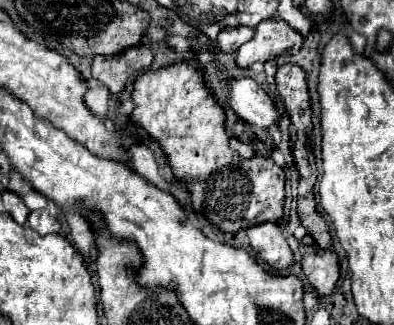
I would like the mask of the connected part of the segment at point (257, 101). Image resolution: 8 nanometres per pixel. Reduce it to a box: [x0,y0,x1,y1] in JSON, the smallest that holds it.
[223,78,279,130]

